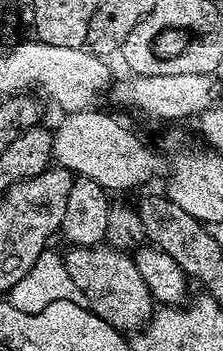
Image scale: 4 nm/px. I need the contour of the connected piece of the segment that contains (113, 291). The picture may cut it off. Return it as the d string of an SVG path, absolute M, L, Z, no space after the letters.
M75 245L64 253L64 264L72 283L80 287L86 300L85 306L104 323L123 335L134 335L150 320L156 309L154 296L148 291L140 271L136 271L133 256L109 245Z

